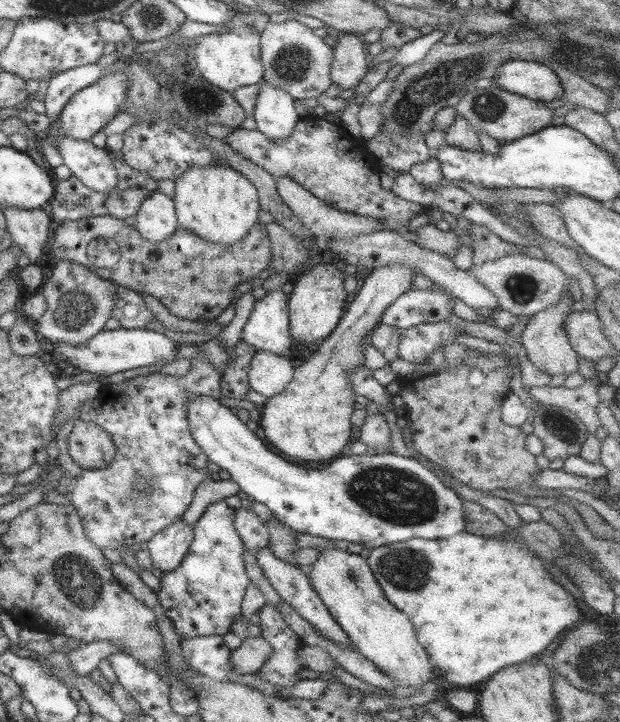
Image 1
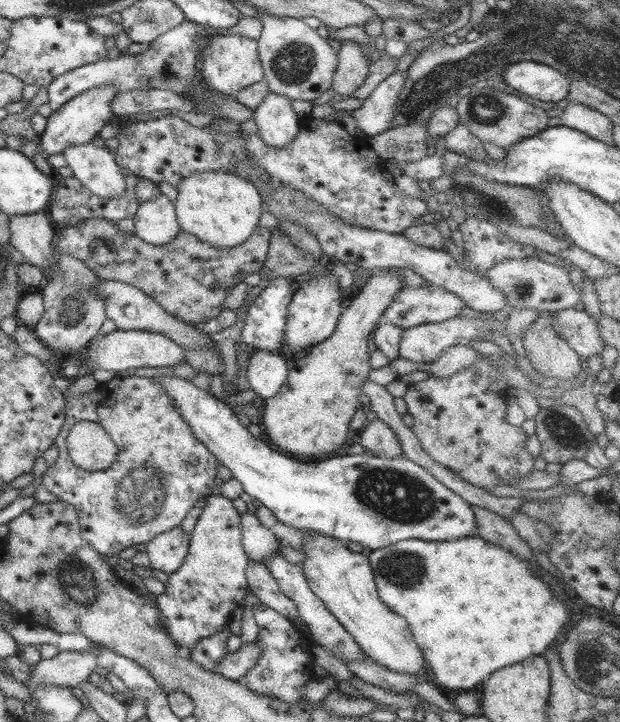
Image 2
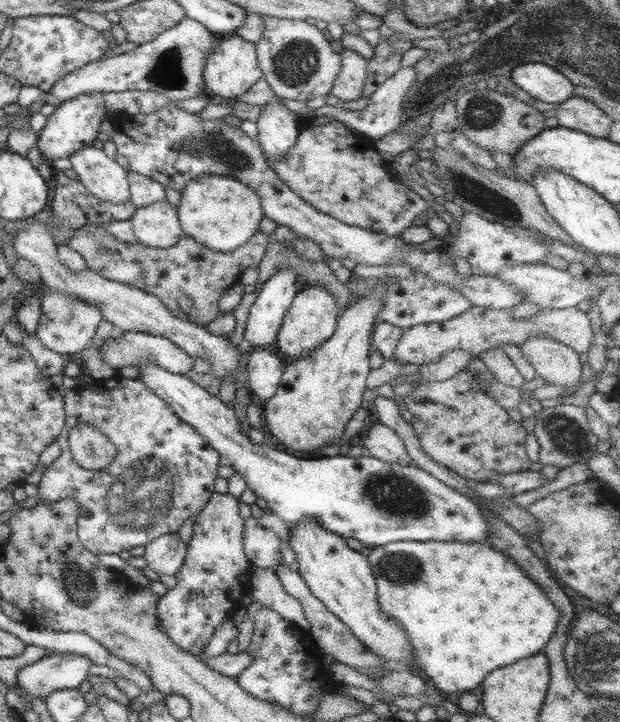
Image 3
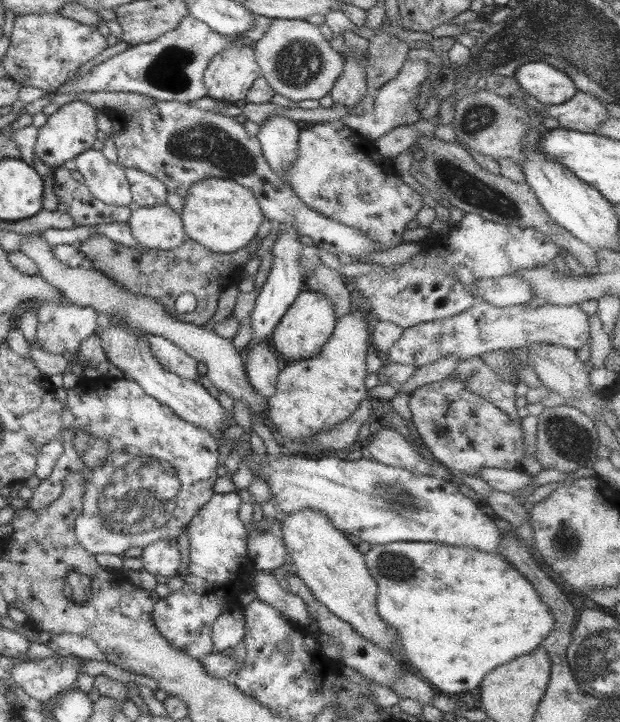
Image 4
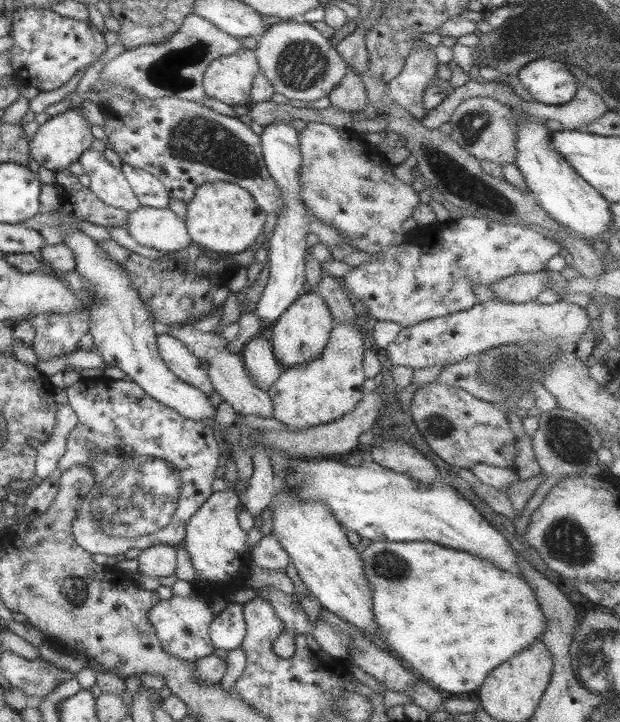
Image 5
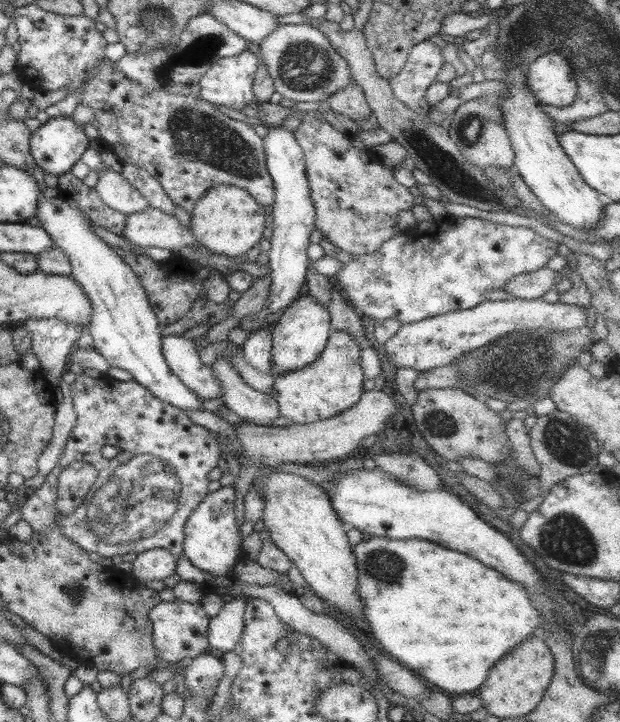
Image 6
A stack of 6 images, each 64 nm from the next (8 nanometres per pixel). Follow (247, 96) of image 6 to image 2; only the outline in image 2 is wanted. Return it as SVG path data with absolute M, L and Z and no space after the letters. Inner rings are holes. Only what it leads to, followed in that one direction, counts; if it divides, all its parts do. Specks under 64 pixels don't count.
M241 34L209 35L200 52L199 63L201 80L205 81L213 90L234 98L244 88L264 79L258 52L258 40Z

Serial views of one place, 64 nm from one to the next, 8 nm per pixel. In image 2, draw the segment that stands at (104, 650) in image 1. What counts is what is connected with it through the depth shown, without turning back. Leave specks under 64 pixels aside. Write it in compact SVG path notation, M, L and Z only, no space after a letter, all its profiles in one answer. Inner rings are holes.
M102 644L82 652L60 651L52 658L41 659L32 667L30 682L36 686L64 686L76 688L98 670L98 655Z

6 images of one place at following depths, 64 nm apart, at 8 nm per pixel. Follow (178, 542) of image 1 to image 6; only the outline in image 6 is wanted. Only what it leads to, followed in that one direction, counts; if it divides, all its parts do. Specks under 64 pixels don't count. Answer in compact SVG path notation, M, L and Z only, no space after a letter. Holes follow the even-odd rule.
M154 548L142 553L131 563L131 571L143 585L154 580L164 580L176 571L177 558L164 548Z

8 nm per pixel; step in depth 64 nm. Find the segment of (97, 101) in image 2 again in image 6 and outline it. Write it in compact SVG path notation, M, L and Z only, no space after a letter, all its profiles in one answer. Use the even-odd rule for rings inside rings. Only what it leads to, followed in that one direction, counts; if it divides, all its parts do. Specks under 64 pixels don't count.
M72 115L50 117L30 139L30 152L35 163L46 174L57 177L71 172L89 146L90 138L83 125L78 124Z

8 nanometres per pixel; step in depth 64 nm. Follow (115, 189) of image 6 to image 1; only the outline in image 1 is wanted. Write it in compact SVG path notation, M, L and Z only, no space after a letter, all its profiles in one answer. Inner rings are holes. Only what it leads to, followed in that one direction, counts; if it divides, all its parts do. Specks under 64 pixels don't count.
M61 135L56 142L56 148L61 154L64 164L68 166L71 176L75 176L84 186L100 194L110 194L116 188L116 167L112 164L112 156L106 148L95 147L89 140L76 140L70 136Z

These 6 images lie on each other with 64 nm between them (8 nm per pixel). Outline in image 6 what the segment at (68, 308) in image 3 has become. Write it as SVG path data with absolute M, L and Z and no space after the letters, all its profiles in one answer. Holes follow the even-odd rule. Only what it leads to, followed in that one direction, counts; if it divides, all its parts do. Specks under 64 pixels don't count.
M62 318L28 319L23 324L32 334L32 352L38 357L42 373L49 373L49 383L54 388L58 387L60 381L56 378L68 371L69 356L76 350L78 339L87 327L84 324L70 324Z

